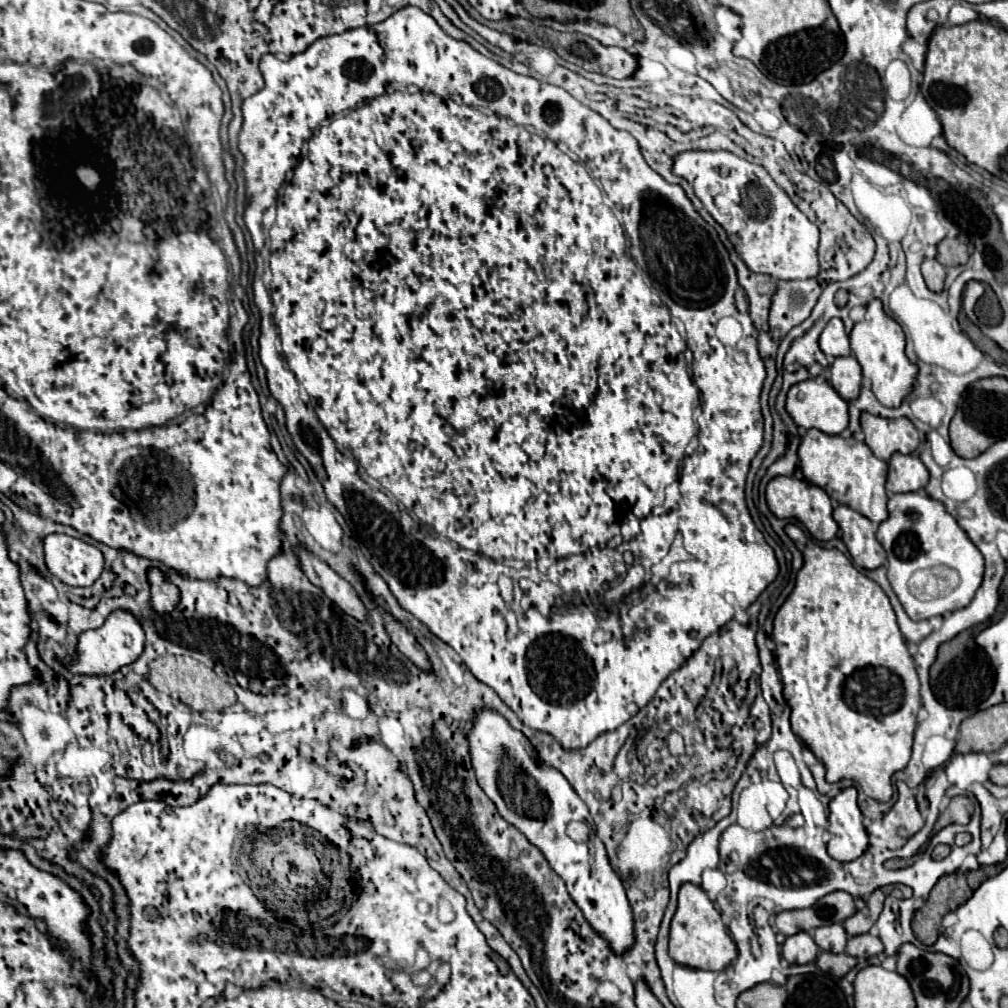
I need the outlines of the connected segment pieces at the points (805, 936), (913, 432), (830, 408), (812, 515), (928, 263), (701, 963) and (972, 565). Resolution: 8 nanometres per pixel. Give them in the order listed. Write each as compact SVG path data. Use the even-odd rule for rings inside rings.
M801 931L785 939L785 943L781 945L781 953L787 963L803 965L803 963L813 963L817 959L819 947L809 933Z
M871 413L861 415L865 443L879 459L887 461L893 453L913 453L921 445L915 425L905 419L883 419Z
M819 379L801 381L789 389L787 413L799 427L815 427L827 435L841 435L849 425L847 401Z
M775 477L769 481L767 485L767 505L771 509L771 513L779 519L797 519L805 525L805 529L819 541L829 541L837 535L839 525L833 519L833 505L829 495L803 479L795 479L795 477Z
M925 259L921 265L925 283L931 291L941 291L943 283L945 283L945 267L941 263L937 263L937 259Z
M683 883L679 889L679 905L670 924L669 955L681 965L709 971L721 971L737 957L737 945L723 925L721 913L699 885Z
M901 493L891 495L889 499L889 517L879 525L877 529L877 541L887 551L889 567L887 577L889 583L899 597L905 613L913 621L931 619L935 615L951 613L957 609L967 607L973 601L973 595L983 583L983 571L985 571L985 559L981 551L975 547L975 543L969 539L969 535L959 527L957 519L951 517L945 511L945 505L941 501L935 501L923 493ZM935 565L947 565L959 573L959 585L949 595L931 599L931 601L919 601L915 599L909 589L907 581L917 569L935 567Z

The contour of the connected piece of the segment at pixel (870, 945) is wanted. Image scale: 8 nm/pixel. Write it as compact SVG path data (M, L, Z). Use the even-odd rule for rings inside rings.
M871 933L855 935L855 937L849 937L845 953L851 957L873 957L883 953L883 943L877 935L871 935Z

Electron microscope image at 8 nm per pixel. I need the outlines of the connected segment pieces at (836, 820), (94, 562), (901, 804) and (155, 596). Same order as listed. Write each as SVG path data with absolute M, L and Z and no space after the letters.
M847 787L829 803L829 843L827 853L839 861L853 861L869 845L863 827L863 813L857 807L857 789Z
M69 535L45 537L47 569L67 585L95 583L103 571L103 555L91 543Z
M897 781L897 791L899 791L899 799L891 807L891 811L885 813L885 817L881 821L875 821L867 827L869 835L883 839L889 849L903 847L907 843L907 839L911 835L915 835L925 823L925 819L921 817L921 813L917 809L915 795L907 787L907 783Z
M149 569L149 583L151 583L151 607L157 613L169 613L175 609L179 601L179 589L165 581L165 575L159 569Z

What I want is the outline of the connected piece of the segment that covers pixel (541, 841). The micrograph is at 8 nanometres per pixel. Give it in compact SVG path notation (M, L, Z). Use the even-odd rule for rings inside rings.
M491 709L477 713L473 729L469 731L469 747L479 785L497 805L501 817L541 849L551 869L565 881L571 899L583 911L589 925L607 939L611 951L615 955L629 951L635 943L635 923L629 899L621 879L609 865L587 805L579 799L569 781L557 769L545 767L537 759L537 751L529 739ZM569 821L581 821L589 827L589 839L585 843L575 843L567 837L565 827Z

